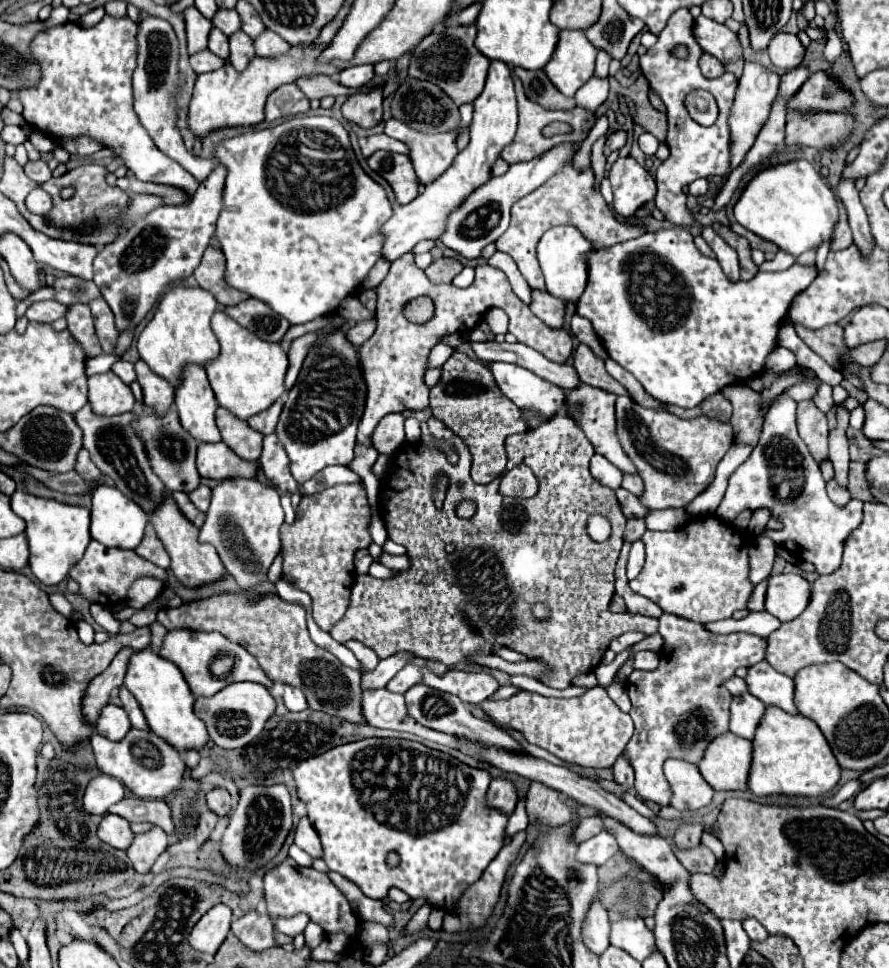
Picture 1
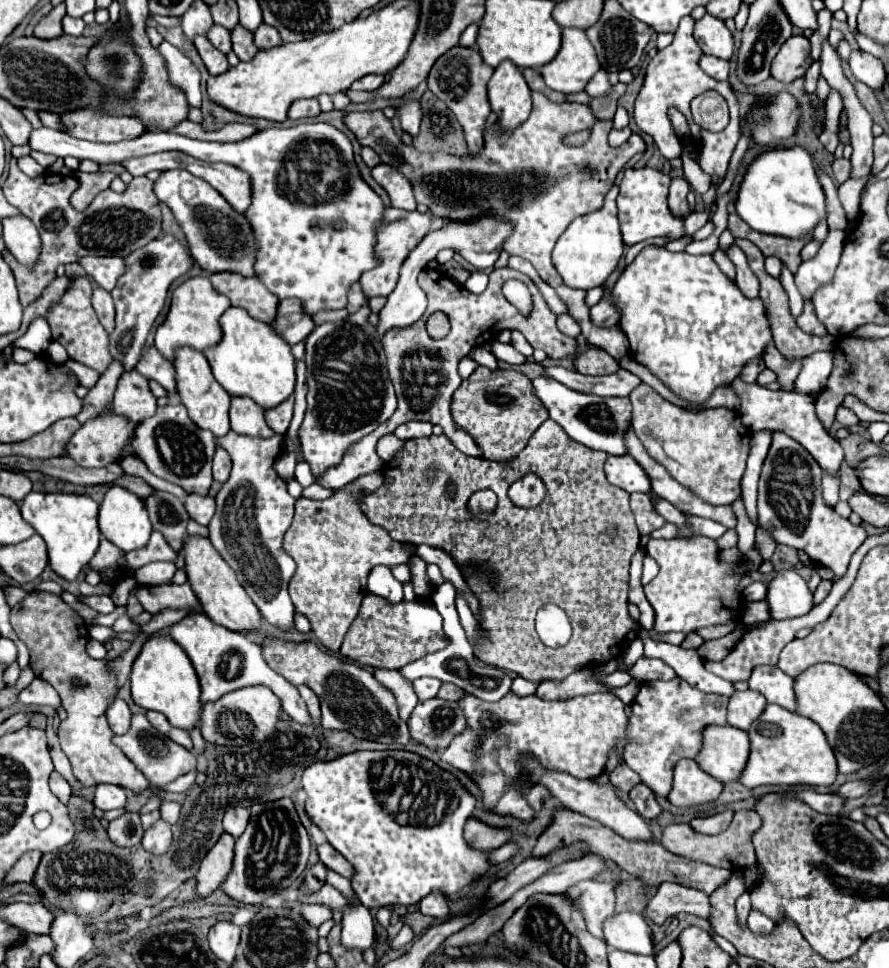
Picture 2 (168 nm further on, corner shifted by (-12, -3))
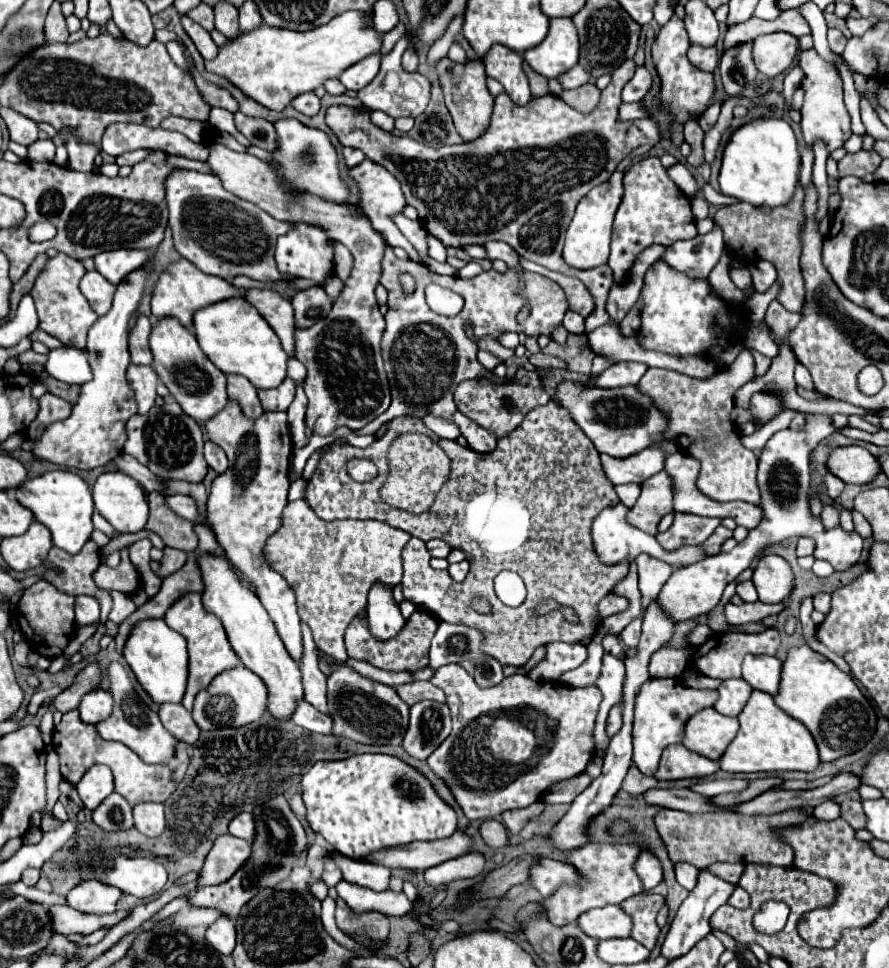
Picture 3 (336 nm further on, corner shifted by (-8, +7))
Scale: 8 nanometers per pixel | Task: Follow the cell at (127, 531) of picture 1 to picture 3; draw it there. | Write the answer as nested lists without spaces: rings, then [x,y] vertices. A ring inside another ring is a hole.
[[[105,472],[93,486],[95,510],[117,532],[139,532],[147,524],[145,488],[123,472]]]

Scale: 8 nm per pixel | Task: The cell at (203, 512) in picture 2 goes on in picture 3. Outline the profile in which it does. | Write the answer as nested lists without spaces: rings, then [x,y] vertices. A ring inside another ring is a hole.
[[[177,494],[177,496],[167,496],[167,504],[171,504],[171,510],[191,522],[197,522],[199,518],[199,506],[191,496]]]

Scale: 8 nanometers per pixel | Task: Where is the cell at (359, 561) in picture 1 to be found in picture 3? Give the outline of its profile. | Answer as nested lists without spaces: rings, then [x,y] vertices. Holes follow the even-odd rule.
[[[383,582],[373,584],[373,588],[369,590],[367,614],[369,628],[379,640],[395,636],[395,632],[399,632],[399,628],[405,624],[399,604],[393,598],[393,588],[389,588]]]

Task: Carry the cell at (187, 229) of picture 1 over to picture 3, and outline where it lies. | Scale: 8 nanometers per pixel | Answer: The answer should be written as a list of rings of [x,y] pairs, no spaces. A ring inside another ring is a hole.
[[[153,258],[145,262],[141,268],[129,272],[117,284],[111,310],[91,326],[89,338],[87,338],[87,350],[89,350],[93,380],[81,386],[81,394],[77,404],[73,406],[71,416],[67,420],[51,424],[51,428],[47,428],[41,440],[33,446],[33,454],[39,460],[47,460],[61,466],[73,466],[81,470],[91,470],[95,466],[105,466],[115,456],[119,456],[119,452],[123,452],[123,444],[127,440],[125,424],[133,414],[137,414],[133,392],[125,380],[125,370],[131,364],[129,320],[137,314],[137,308],[145,292],[145,282],[151,272],[153,272]]]

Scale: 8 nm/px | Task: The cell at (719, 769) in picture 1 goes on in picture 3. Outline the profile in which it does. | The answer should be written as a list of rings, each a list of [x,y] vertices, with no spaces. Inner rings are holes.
[[[705,708],[687,722],[683,746],[709,760],[719,760],[737,736],[737,730],[737,718],[723,716],[715,708]]]

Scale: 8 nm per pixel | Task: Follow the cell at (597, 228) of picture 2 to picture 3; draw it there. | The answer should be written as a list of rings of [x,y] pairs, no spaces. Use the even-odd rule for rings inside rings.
[[[613,172],[611,178],[599,186],[595,186],[577,206],[575,216],[567,228],[565,234],[565,246],[563,246],[563,260],[577,268],[577,270],[591,270],[601,264],[607,264],[609,260],[609,244],[611,244],[611,224],[617,212],[617,206],[623,196],[623,172]]]

